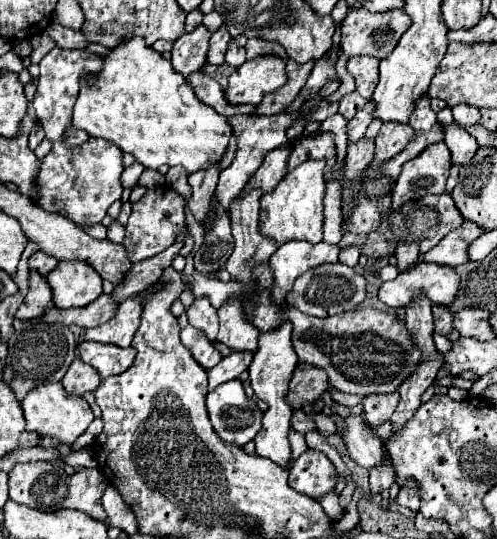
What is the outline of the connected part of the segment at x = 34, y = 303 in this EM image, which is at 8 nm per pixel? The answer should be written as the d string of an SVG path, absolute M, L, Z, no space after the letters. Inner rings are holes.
M30 269L30 289L28 295L24 297L24 303L20 305L16 317L18 319L32 319L32 317L40 317L42 311L52 303L52 289L48 285L48 281L38 275L38 271Z

